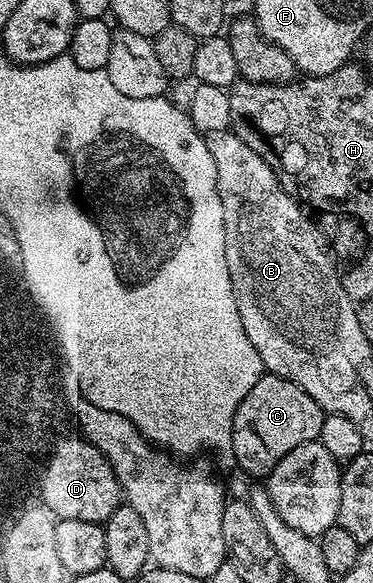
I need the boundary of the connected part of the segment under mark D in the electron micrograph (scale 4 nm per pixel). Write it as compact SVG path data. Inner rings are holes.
M82 437L74 438L60 438L42 468L42 506L49 508L59 519L104 524L121 506L119 482L107 458L93 444Z

